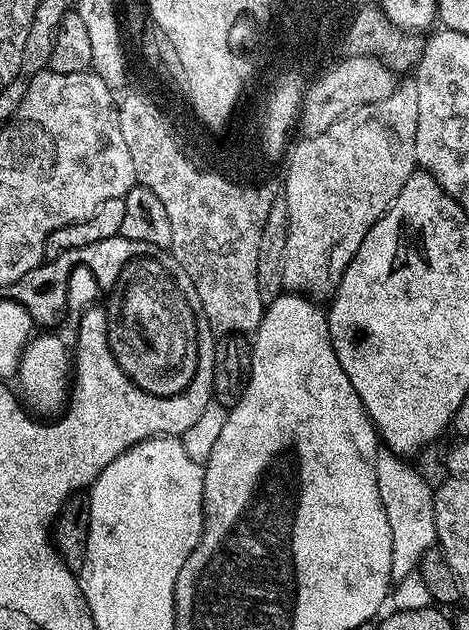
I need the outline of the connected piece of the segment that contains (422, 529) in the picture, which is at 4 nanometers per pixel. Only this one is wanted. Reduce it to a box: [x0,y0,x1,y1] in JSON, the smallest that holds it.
[376,449,436,581]

